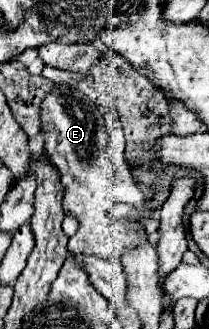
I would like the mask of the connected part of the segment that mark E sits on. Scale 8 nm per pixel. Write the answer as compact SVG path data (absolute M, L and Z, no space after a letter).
M56 85L54 93L50 93L50 97L46 97L46 101L42 101L42 133L46 135L46 153L50 157L50 161L54 163L54 167L60 173L60 183L64 187L64 211L66 215L72 215L74 219L78 219L78 231L70 237L70 251L84 251L102 259L110 259L110 257L122 257L124 253L128 253L130 249L138 247L144 239L144 231L138 223L130 221L130 219L120 219L114 221L110 217L110 209L114 205L114 197L110 195L108 185L112 185L112 177L114 177L114 169L112 163L104 157L106 151L106 121L104 121L104 113L82 93L78 93L74 89L74 85Z

